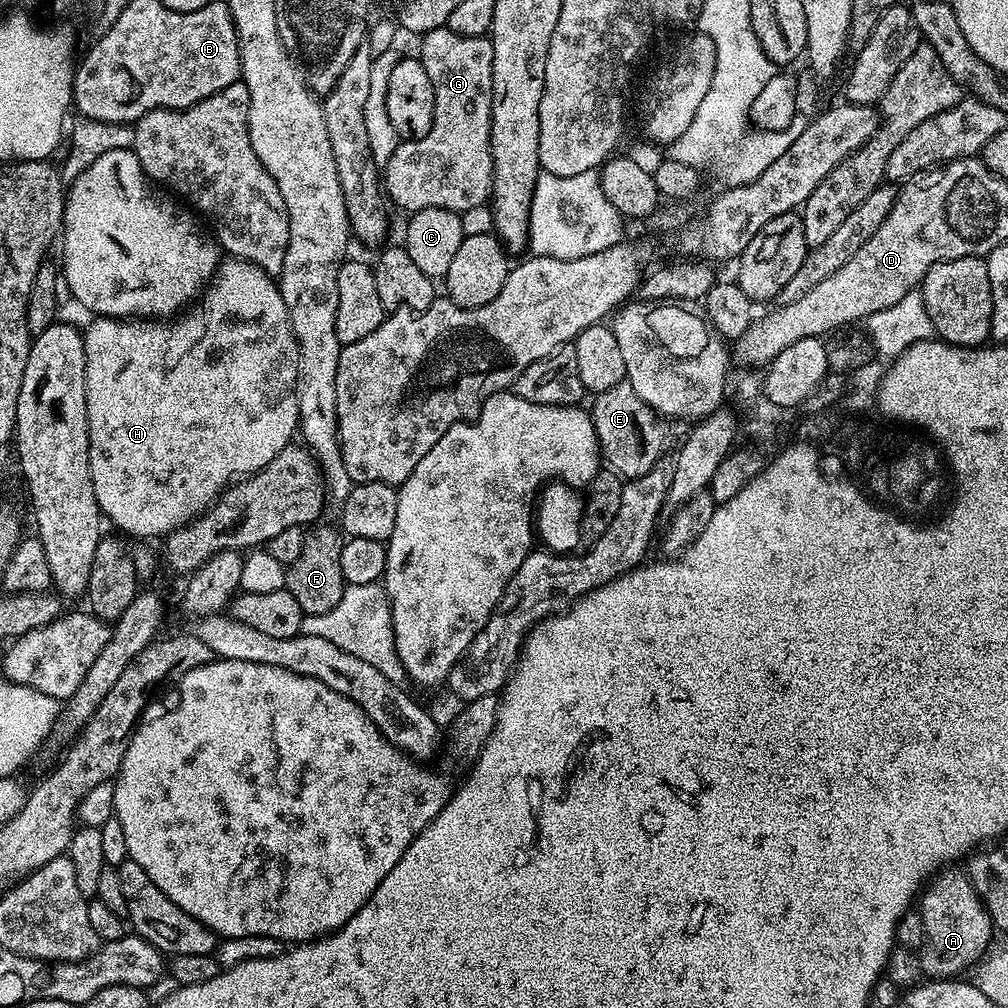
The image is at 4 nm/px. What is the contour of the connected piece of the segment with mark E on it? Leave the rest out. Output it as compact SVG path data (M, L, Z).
M628 383L614 386L605 392L595 393L596 400L590 407L590 415L594 422L594 434L600 447L603 463L611 471L625 481L638 478L648 472L649 466L661 459L660 444L652 440L656 436L656 423L658 417Z

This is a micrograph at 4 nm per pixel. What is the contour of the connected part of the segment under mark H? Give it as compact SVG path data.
M224 258L220 261L215 276L208 281L207 288L202 295L185 311L175 318L168 318L161 322L156 318L113 318L111 316L101 316L93 319L93 324L83 329L84 353L86 354L86 410L88 411L88 461L90 462L90 478L94 482L94 498L98 498L98 506L101 513L112 524L117 524L121 528L121 533L129 532L132 536L157 536L163 538L175 528L180 528L183 524L188 524L195 516L205 512L212 504L212 501L229 487L237 478L251 476L253 472L261 472L278 453L293 443L298 432L300 423L300 411L296 401L296 379L298 378L298 358L300 357L300 347L296 345L296 335L292 333L292 324L288 321L288 307L286 302L282 302L277 281L271 276L267 276L262 269L254 266L245 260L235 258Z

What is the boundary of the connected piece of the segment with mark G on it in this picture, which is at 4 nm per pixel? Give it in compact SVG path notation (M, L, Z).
M447 26L423 33L418 59L432 83L432 129L417 140L405 140L390 154L382 168L386 196L393 205L405 208L408 214L431 207L440 207L467 214L489 203L492 194L492 75L494 50L488 36L459 36Z

